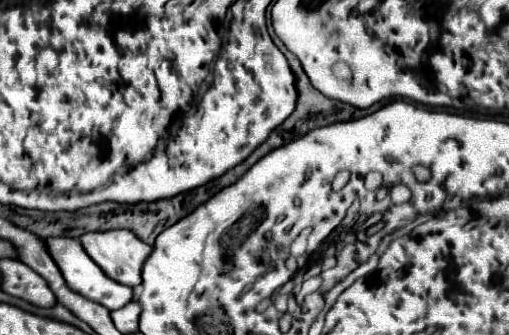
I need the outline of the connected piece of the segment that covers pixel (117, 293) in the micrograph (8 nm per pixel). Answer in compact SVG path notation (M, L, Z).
M48 237L48 239L44 239L44 245L46 245L50 257L54 259L54 263L58 265L58 269L62 271L62 277L64 277L66 285L68 285L74 293L78 293L78 295L82 295L82 297L86 297L86 299L90 299L90 301L94 301L94 303L100 303L100 305L104 305L104 307L110 309L110 311L120 309L120 307L124 307L128 301L132 301L132 297L134 297L132 289L126 287L126 285L122 285L122 283L112 281L112 279L86 255L86 251L84 251L84 247L80 245L78 239L70 239L70 237Z

